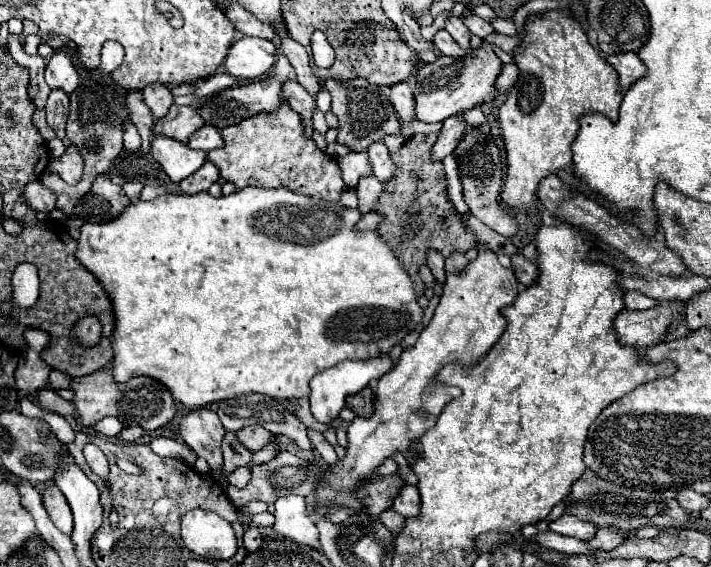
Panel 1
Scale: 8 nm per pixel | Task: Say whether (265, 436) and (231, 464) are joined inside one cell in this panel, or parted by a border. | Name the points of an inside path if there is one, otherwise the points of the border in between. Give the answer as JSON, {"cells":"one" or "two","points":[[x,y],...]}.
{"cells":"two","points":[[235,434],[235,437],[237,437],[237,439],[241,442],[241,445],[244,445],[245,449],[248,449],[252,454]]}

